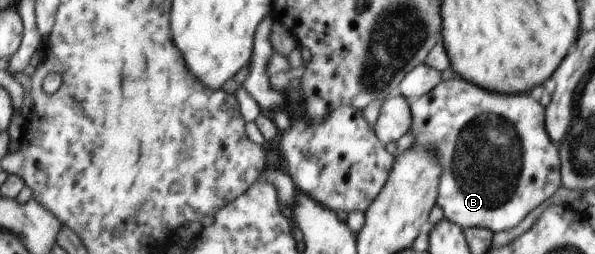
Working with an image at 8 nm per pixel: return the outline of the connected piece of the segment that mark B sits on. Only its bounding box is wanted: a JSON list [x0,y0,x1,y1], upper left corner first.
[408,79,559,233]

